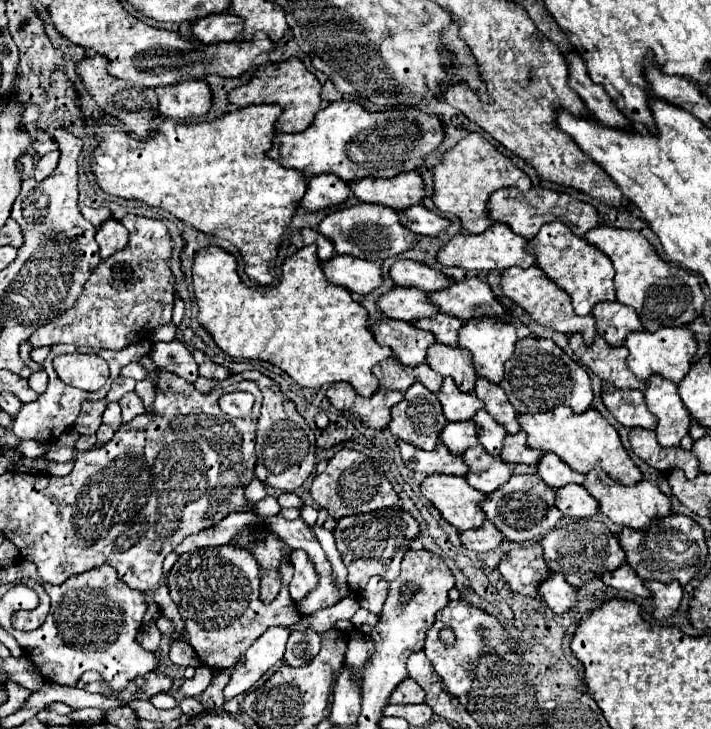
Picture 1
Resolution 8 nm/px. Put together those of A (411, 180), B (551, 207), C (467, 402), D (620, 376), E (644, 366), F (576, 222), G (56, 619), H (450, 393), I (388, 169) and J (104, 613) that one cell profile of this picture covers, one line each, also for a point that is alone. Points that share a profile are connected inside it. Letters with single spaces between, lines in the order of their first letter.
A
B F
C H
D
E
G J
I

